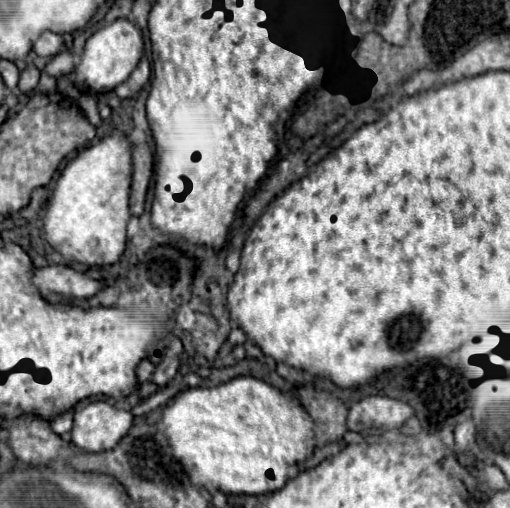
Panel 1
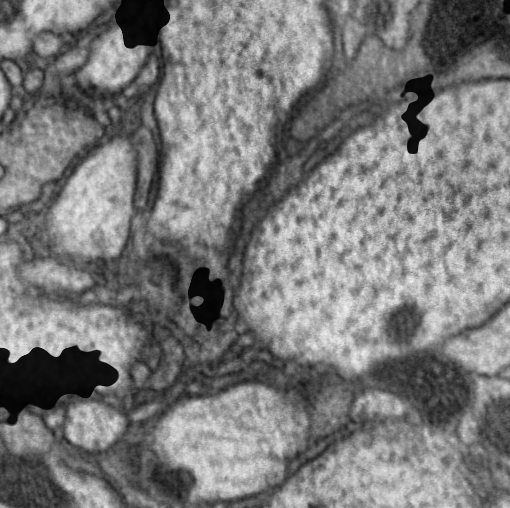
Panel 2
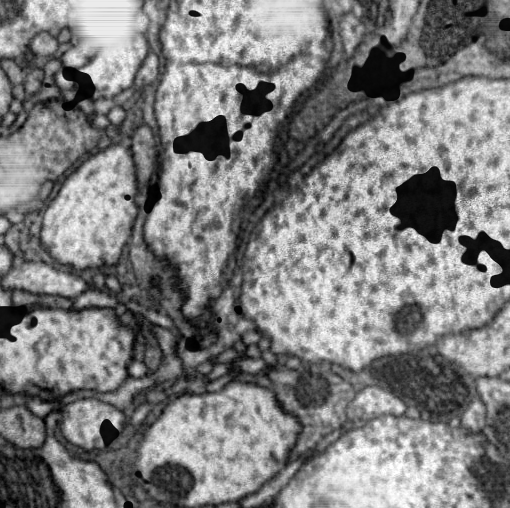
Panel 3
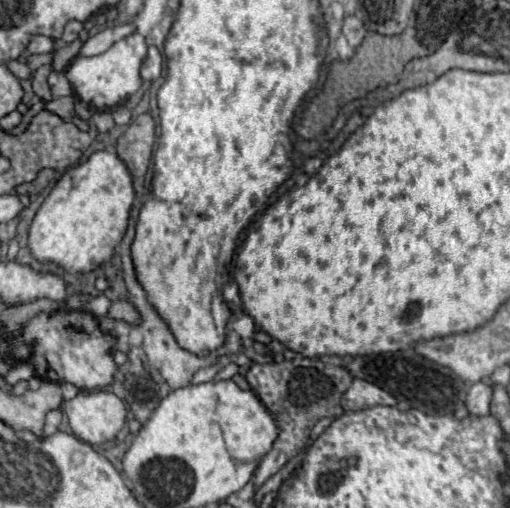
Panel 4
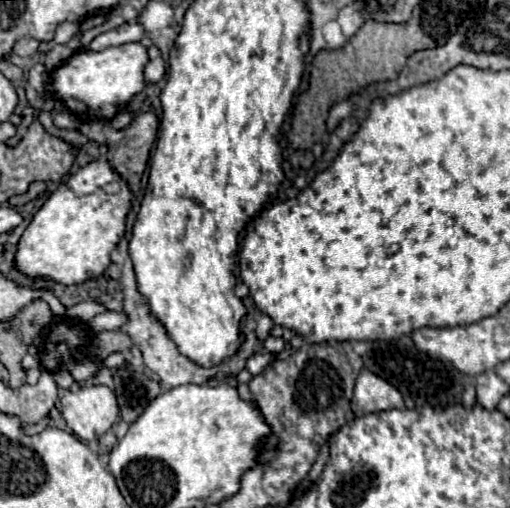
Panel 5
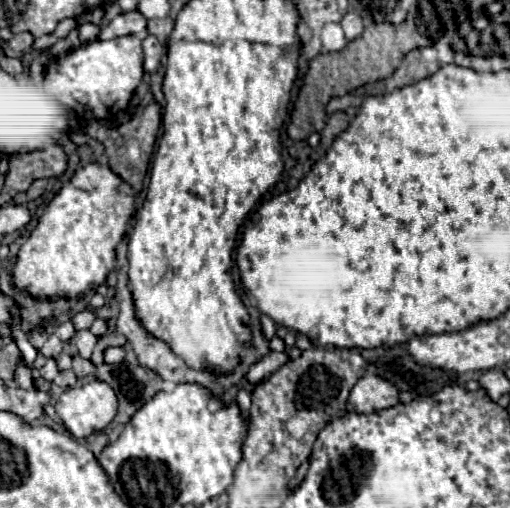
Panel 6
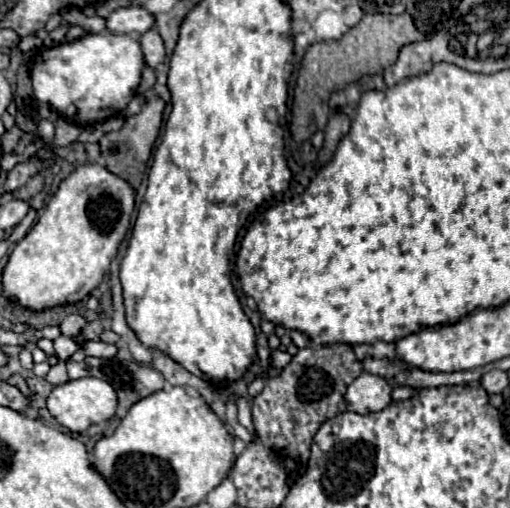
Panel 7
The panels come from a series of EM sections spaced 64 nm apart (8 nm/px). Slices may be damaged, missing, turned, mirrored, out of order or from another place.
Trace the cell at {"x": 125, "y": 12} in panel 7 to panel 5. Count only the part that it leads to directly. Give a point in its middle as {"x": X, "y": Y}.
{"x": 129, "y": 32}

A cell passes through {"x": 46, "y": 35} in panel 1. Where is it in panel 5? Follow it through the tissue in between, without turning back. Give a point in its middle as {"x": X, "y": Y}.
{"x": 26, "y": 47}

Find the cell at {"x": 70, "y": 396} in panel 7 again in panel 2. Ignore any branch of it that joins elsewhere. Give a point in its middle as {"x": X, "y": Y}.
{"x": 91, "y": 425}

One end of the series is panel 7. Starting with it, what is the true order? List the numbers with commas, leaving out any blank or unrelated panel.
7, 6, 5, 4, 3, 2, 1

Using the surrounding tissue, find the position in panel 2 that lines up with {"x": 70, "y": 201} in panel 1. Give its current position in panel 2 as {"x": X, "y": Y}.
{"x": 80, "y": 195}

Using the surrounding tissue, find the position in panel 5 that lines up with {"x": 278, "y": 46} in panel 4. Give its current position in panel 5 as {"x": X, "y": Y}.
{"x": 272, "y": 40}

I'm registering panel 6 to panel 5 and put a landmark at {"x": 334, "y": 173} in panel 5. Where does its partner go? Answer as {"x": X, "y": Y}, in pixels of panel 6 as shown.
{"x": 329, "y": 162}

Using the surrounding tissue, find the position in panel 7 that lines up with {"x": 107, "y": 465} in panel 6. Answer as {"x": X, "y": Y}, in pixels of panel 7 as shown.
{"x": 106, "y": 460}

